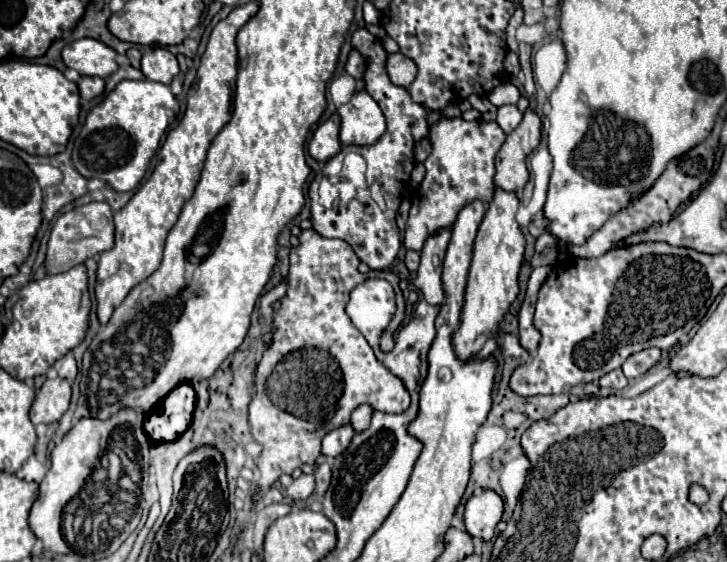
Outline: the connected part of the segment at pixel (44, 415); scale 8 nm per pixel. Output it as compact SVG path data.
M46 379L30 409L30 421L38 423L56 423L66 413L72 397L72 387L66 379Z

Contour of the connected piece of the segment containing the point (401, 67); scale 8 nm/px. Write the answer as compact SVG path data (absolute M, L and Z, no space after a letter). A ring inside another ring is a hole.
M394 53L394 55L388 55L388 63L386 63L386 69L388 69L388 77L394 85L400 85L400 87L410 87L410 83L414 81L418 69L416 69L416 63L408 57L404 57L402 53Z

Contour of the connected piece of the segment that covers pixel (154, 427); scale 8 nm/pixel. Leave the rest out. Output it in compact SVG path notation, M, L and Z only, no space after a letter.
M178 385L152 413L146 417L144 427L152 441L174 441L180 437L190 421L196 403L196 391L192 385Z

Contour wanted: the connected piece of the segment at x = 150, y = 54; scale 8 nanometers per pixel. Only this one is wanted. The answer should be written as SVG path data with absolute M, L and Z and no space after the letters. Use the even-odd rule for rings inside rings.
M148 47L142 55L142 73L158 83L168 85L178 75L178 61L164 47Z

